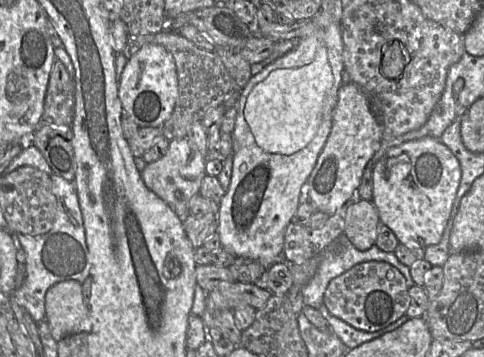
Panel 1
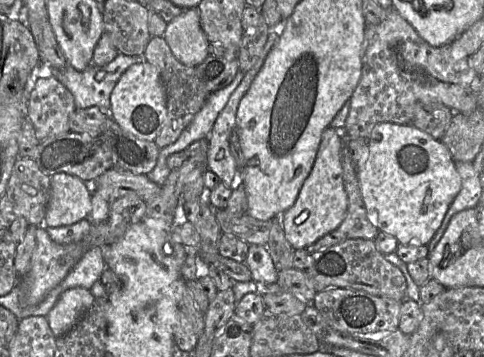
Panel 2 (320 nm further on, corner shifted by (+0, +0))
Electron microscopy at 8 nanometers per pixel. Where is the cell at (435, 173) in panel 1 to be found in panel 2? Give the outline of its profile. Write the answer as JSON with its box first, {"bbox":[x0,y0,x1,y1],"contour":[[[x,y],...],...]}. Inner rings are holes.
{"bbox":[357,122,461,245],"contour":[[[381,122],[367,140],[367,156],[357,165],[357,177],[368,220],[379,231],[394,236],[401,245],[427,245],[440,227],[461,189],[461,177],[448,148],[412,124]]]}

